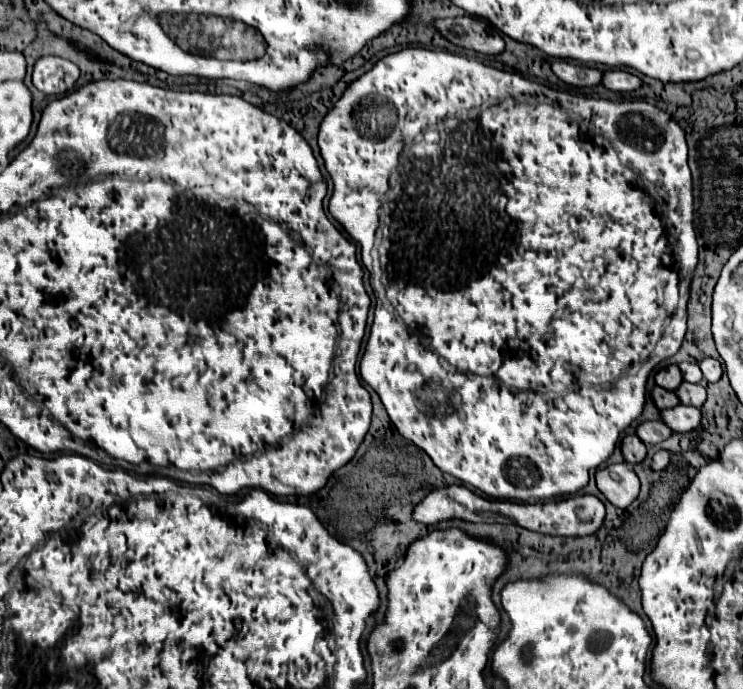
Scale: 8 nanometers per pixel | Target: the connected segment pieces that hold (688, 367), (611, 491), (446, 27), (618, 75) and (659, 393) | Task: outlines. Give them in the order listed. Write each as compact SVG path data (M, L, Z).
M682 362L680 364L680 370L682 370L682 376L686 382L700 382L702 380L702 370L698 364L692 364L692 362Z
M626 462L598 470L596 484L616 508L628 508L640 494L640 478Z
M460 16L438 20L436 28L450 42L482 52L482 54L502 54L506 48L504 36L478 16Z
M608 70L608 72L604 72L602 84L616 92L632 92L642 86L642 80L626 70Z
M654 386L652 398L654 398L654 402L656 402L656 406L658 406L660 410L672 408L672 406L678 406L678 404L680 404L680 400L678 400L678 396L676 396L674 392L664 390L664 388L660 388L660 386Z

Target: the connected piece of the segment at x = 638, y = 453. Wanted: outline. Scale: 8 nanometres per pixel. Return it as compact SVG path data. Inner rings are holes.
M636 434L634 436L626 436L622 440L622 454L624 454L628 464L632 464L632 466L640 464L646 458L646 452L648 452L646 444Z

